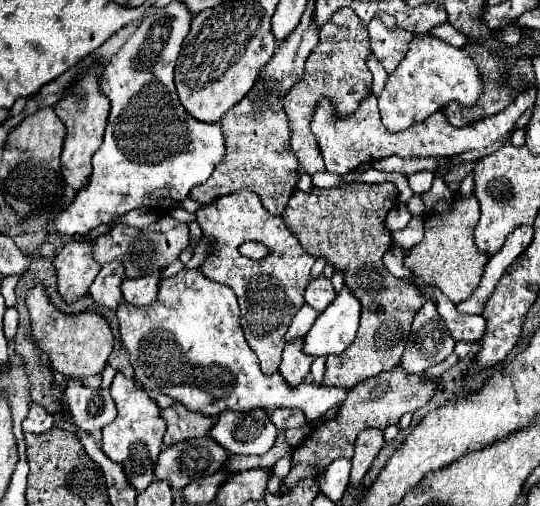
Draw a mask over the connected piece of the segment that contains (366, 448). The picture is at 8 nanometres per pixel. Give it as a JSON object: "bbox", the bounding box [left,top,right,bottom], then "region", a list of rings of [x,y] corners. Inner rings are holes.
{"bbox":[350,428,384,488],"region":[[[368,428],[356,438],[356,452],[352,458],[352,472],[350,472],[350,486],[358,488],[362,478],[366,476],[372,460],[378,456],[380,448],[384,446],[382,432]]]}

